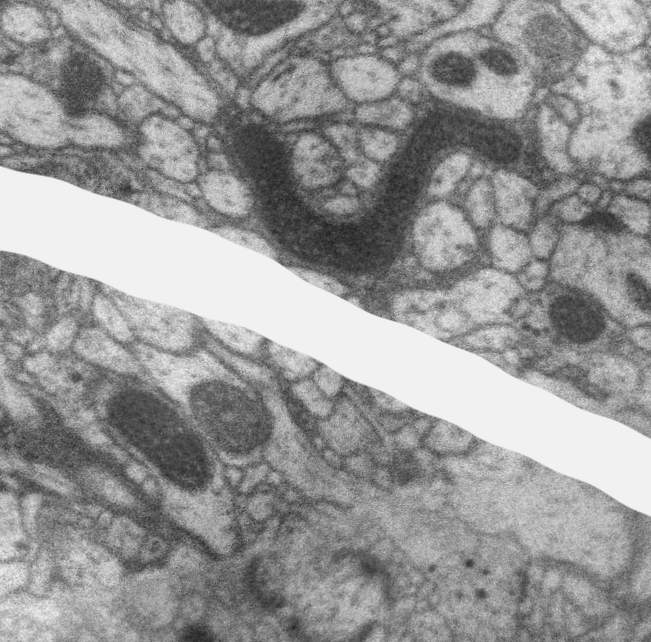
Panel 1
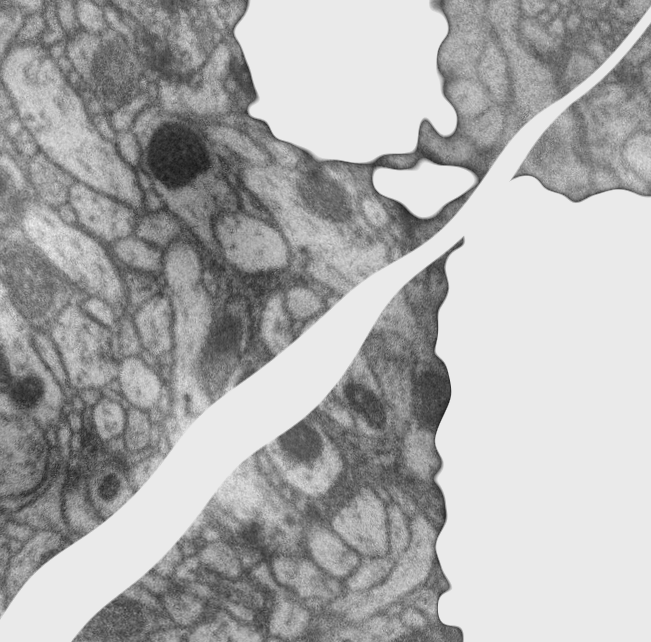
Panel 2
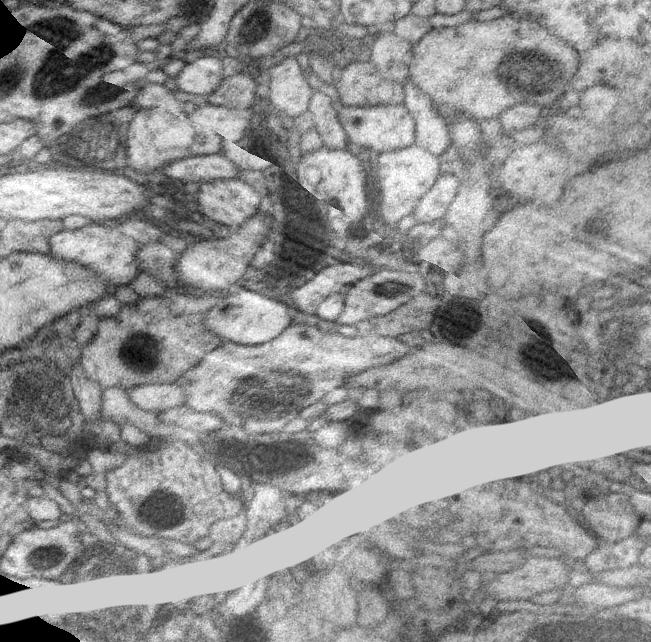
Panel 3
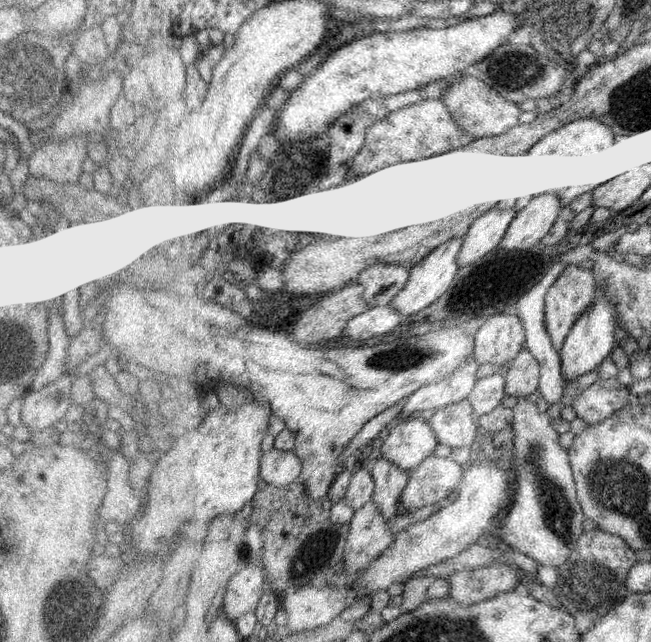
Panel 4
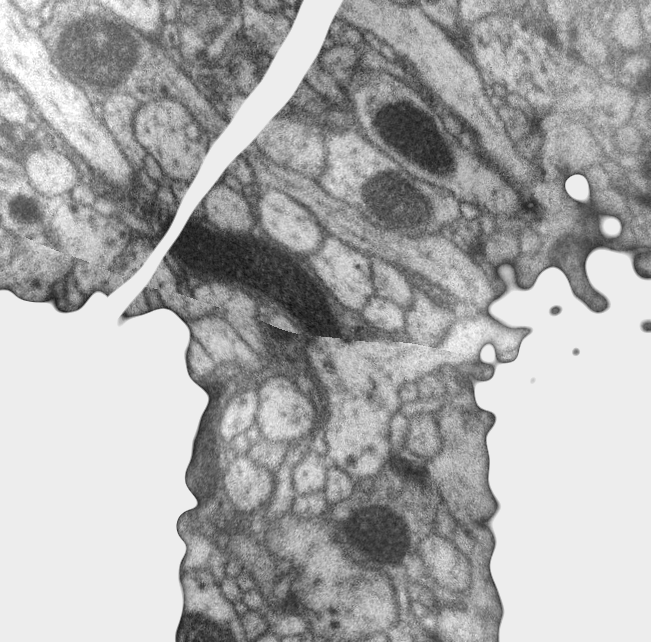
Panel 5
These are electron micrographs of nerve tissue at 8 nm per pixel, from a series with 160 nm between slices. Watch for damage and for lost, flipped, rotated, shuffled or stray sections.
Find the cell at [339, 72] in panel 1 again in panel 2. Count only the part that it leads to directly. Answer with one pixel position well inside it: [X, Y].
[109, 419]

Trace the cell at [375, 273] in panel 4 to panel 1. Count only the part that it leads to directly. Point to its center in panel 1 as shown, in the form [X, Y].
[306, 390]

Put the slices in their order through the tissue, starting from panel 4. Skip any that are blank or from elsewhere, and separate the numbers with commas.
4, 5, 1, 3, 2

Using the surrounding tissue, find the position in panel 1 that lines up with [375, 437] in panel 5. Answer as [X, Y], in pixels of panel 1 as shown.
[479, 316]

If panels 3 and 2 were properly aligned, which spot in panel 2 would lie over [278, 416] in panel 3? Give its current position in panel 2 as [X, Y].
[345, 180]

